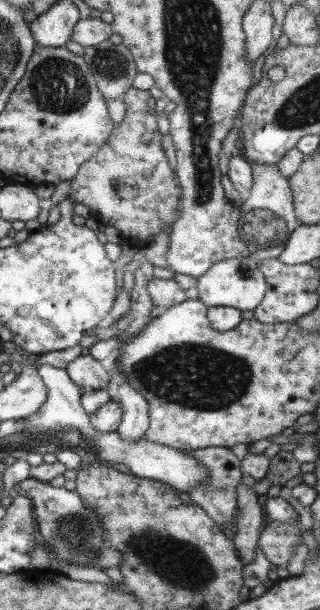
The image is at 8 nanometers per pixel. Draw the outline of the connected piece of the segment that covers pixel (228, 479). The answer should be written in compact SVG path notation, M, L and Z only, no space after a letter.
M209 447L199 450L188 451L190 455L197 457L199 462L207 468L209 479L200 482L198 486L192 488L189 492L190 500L199 504L205 509L205 512L212 518L223 530L223 528L235 528L235 510L237 510L236 488L241 483L243 472L241 472L241 460L225 447Z

